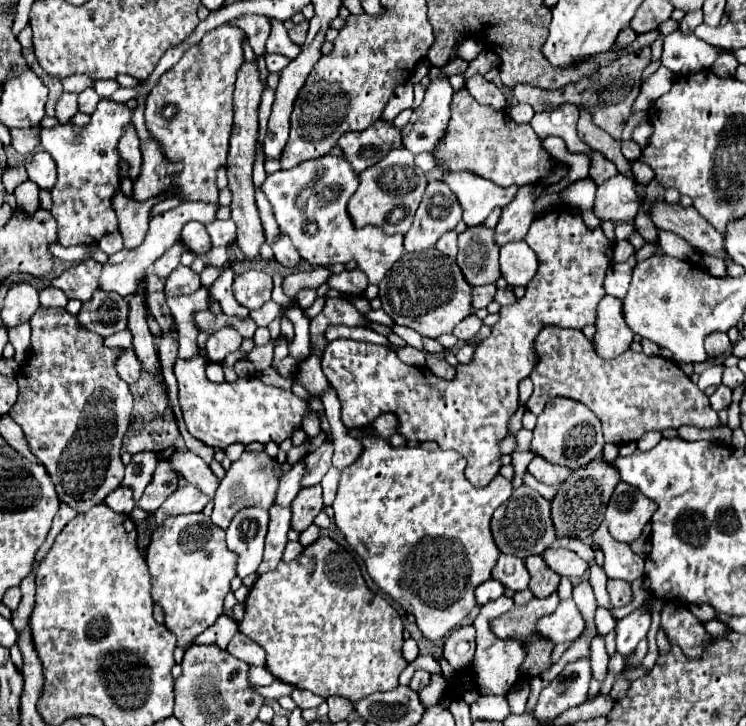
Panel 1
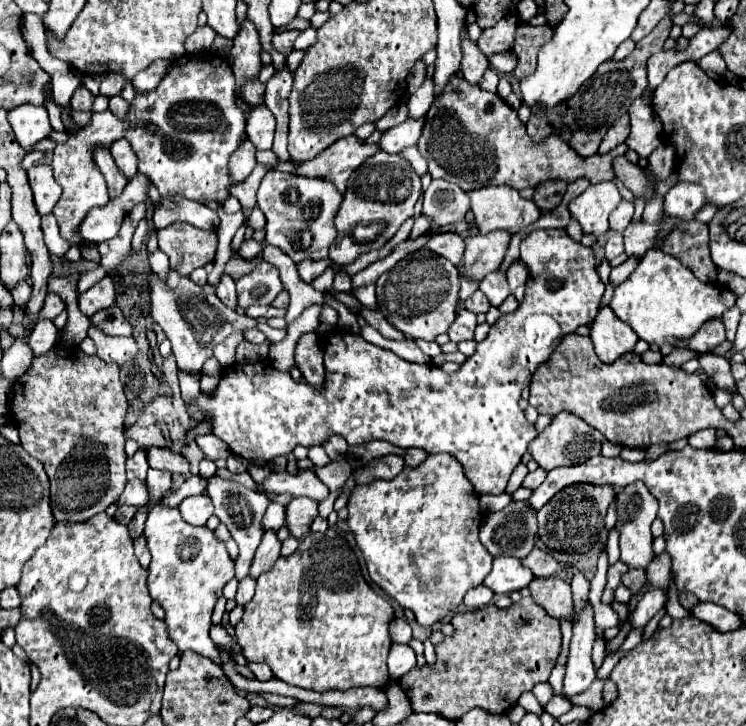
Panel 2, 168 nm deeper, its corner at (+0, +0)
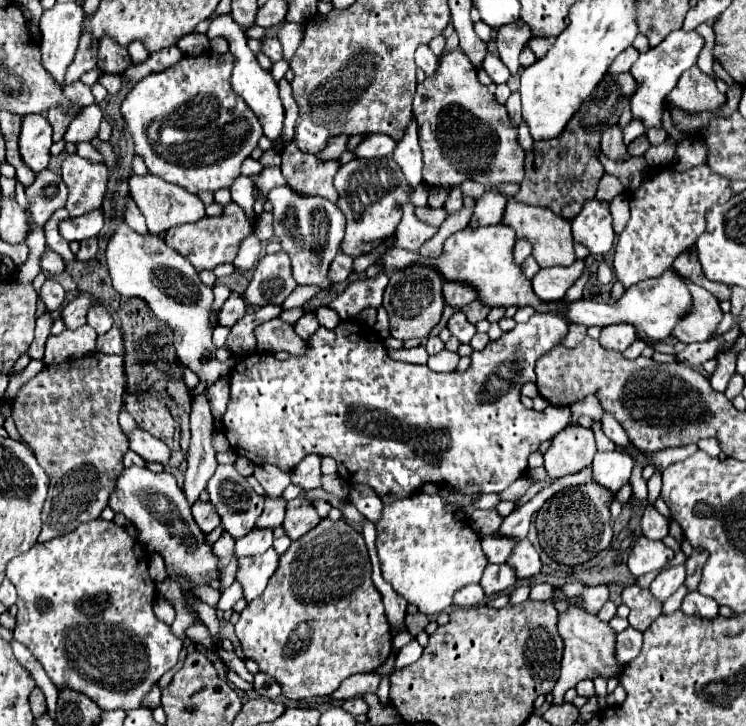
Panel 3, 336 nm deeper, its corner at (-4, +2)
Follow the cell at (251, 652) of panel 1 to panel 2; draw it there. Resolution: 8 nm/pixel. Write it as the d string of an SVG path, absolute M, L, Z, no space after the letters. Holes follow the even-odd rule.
M214 624L212 630L210 630L210 636L212 636L212 640L214 640L218 646L220 646L220 644L230 644L234 652L240 652L240 646L226 634L226 630L222 628L222 624Z

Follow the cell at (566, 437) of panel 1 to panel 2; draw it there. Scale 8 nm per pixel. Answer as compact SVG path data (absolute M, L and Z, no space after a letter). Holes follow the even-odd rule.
M560 412L554 416L552 424L528 446L528 452L540 464L540 468L544 468L548 472L558 466L582 464L584 460L598 456L602 440L604 440L604 436L600 432L596 432L596 428L584 424L584 420L580 420L578 416L572 416L570 412Z

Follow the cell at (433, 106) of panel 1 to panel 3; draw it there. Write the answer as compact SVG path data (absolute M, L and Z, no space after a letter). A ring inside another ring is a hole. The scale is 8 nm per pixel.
M370 134L356 148L358 158L382 158L392 154L396 148L396 140L388 134Z

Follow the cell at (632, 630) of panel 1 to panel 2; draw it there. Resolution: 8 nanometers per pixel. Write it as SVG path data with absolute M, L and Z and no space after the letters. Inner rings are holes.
M650 588L638 602L636 612L632 614L632 626L646 626L650 622L650 618L664 606L666 606L666 590Z

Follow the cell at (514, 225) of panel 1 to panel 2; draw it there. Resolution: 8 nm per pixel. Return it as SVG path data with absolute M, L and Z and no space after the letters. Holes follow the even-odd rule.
M490 232L490 236L468 236L464 244L466 250L458 266L458 274L470 282L482 282L488 272L496 270L502 264L510 240L504 236L504 232Z

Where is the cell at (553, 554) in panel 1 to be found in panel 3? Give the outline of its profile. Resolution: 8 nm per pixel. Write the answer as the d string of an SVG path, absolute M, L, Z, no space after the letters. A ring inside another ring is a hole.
M524 538L524 542L520 542L512 556L508 558L508 564L514 566L518 578L532 578L536 574L540 574L542 570L542 562L540 562L540 556L536 552L536 548L528 542L528 538Z

